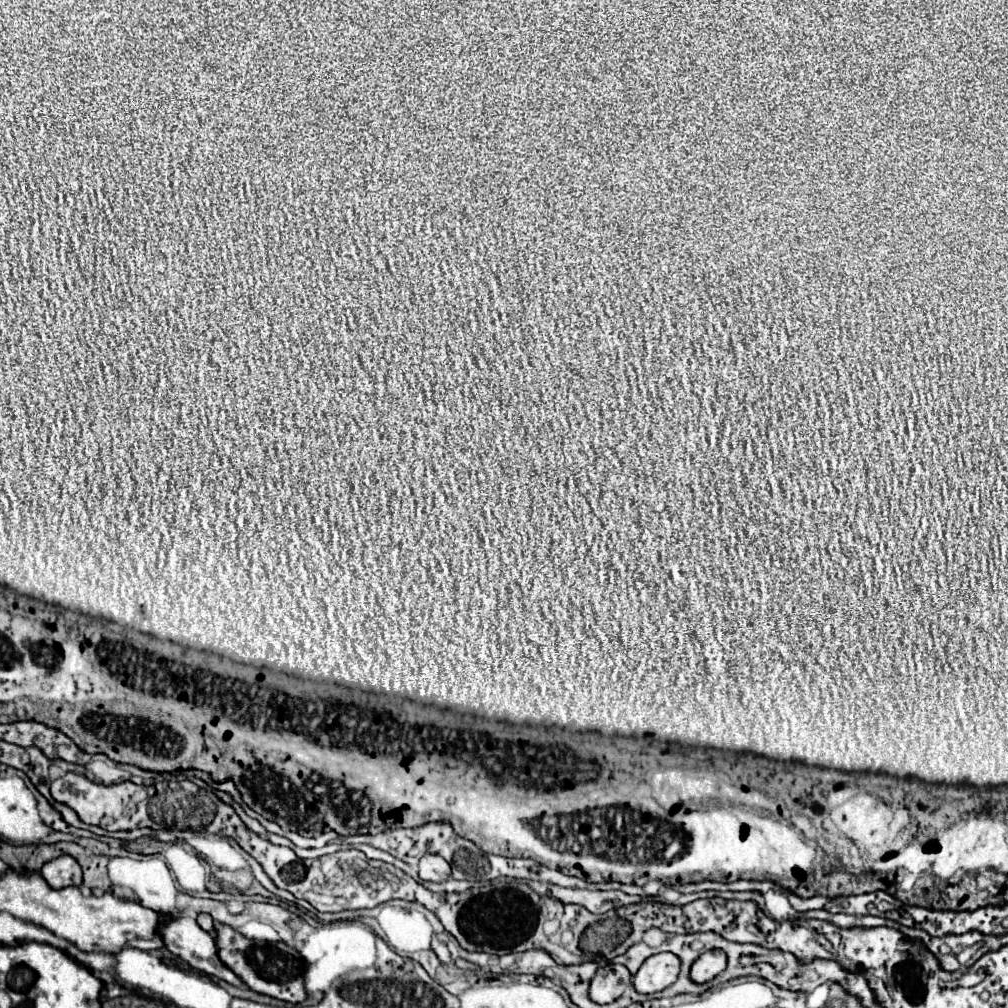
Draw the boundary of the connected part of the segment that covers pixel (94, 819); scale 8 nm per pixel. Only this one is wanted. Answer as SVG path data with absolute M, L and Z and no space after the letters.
M67 772L65 776L57 778L51 782L51 794L57 802L65 802L69 808L73 808L79 818L87 824L101 824L105 818L105 828L107 830L133 830L133 828L143 828L143 786L137 786L133 782L121 782L121 784L95 784L87 780L83 774Z

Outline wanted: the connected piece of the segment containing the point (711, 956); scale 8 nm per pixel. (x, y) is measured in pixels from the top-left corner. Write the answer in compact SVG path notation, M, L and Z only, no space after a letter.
M709 950L703 952L695 964L691 966L691 980L693 982L709 982L713 980L717 974L721 974L727 966L727 954L723 950Z

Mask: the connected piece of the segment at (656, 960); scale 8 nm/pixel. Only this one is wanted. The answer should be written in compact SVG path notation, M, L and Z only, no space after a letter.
M659 952L649 956L639 972L633 976L633 986L639 994L655 994L671 986L679 976L681 962L673 952Z

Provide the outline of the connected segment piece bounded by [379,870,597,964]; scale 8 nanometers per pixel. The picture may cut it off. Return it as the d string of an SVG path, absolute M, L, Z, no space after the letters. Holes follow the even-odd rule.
M399 870L397 882L387 882L385 890L379 890L379 900L391 900L391 898L403 898L403 900L413 900L419 902L423 906L427 906L431 912L437 914L437 918L441 920L441 924L445 926L447 932L451 932L459 944L465 950L481 950L487 954L511 954L511 952L525 952L531 948L541 948L547 954L551 954L551 958L557 964L581 964L583 962L583 954L579 950L579 936L583 934L583 930L589 926L591 916L597 918L597 914L591 914L587 908L577 906L577 904L561 904L559 900L551 898L551 896L539 896L533 888L525 886L523 882L503 882L503 888L497 886L479 886L479 888L471 888L467 892L459 892L459 894L437 894L431 890L425 890L421 884L417 884L413 878L409 878L407 874L403 874ZM547 922L557 922L557 930L549 932L545 926Z

